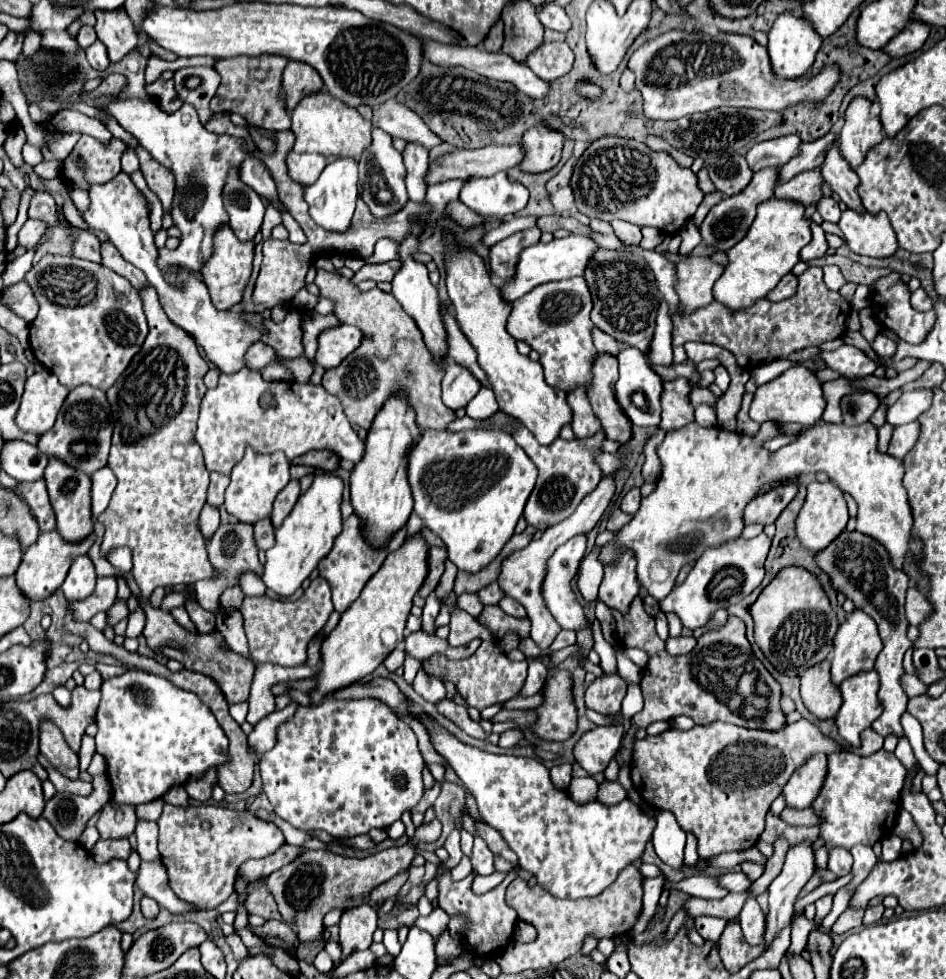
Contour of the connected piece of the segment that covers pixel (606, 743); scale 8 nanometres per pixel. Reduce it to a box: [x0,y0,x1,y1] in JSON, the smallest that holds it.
[575,724,625,776]

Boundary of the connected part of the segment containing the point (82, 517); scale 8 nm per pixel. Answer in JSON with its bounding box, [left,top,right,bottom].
[45,458,93,540]

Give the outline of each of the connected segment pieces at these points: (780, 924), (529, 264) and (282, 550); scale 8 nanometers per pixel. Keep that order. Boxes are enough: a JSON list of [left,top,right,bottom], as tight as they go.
[[765,840,815,946],[499,234,597,304],[263,472,343,596]]

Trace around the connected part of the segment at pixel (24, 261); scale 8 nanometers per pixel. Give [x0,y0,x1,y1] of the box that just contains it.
[3,230,51,286]

